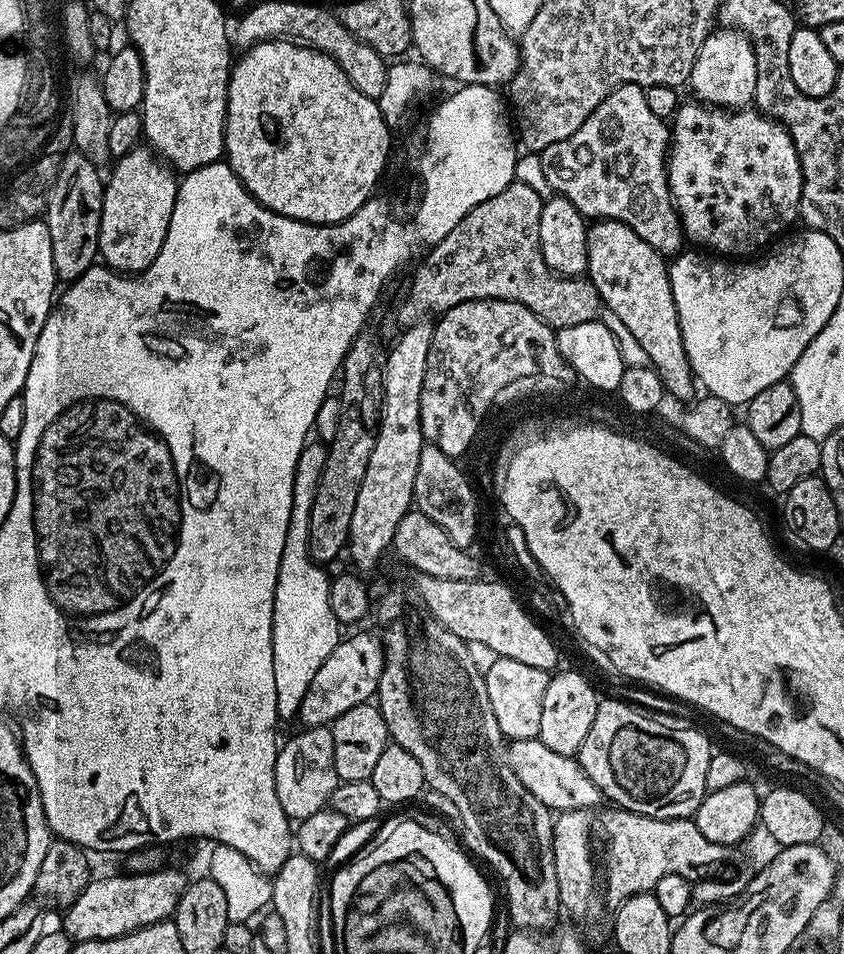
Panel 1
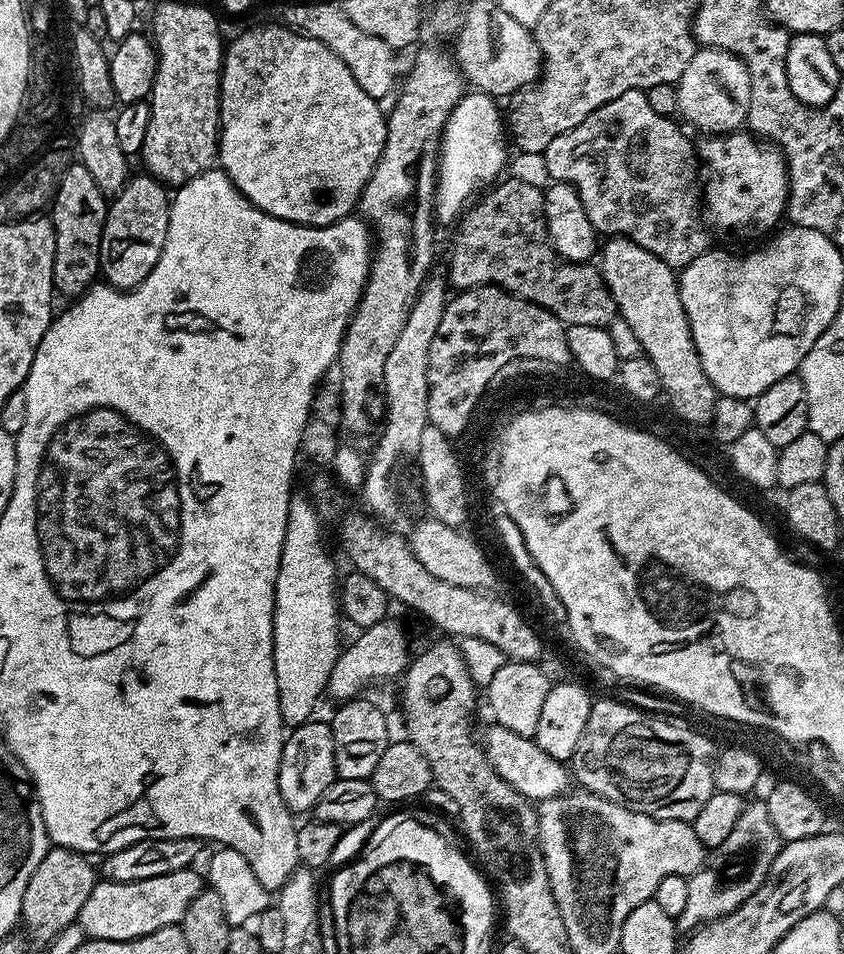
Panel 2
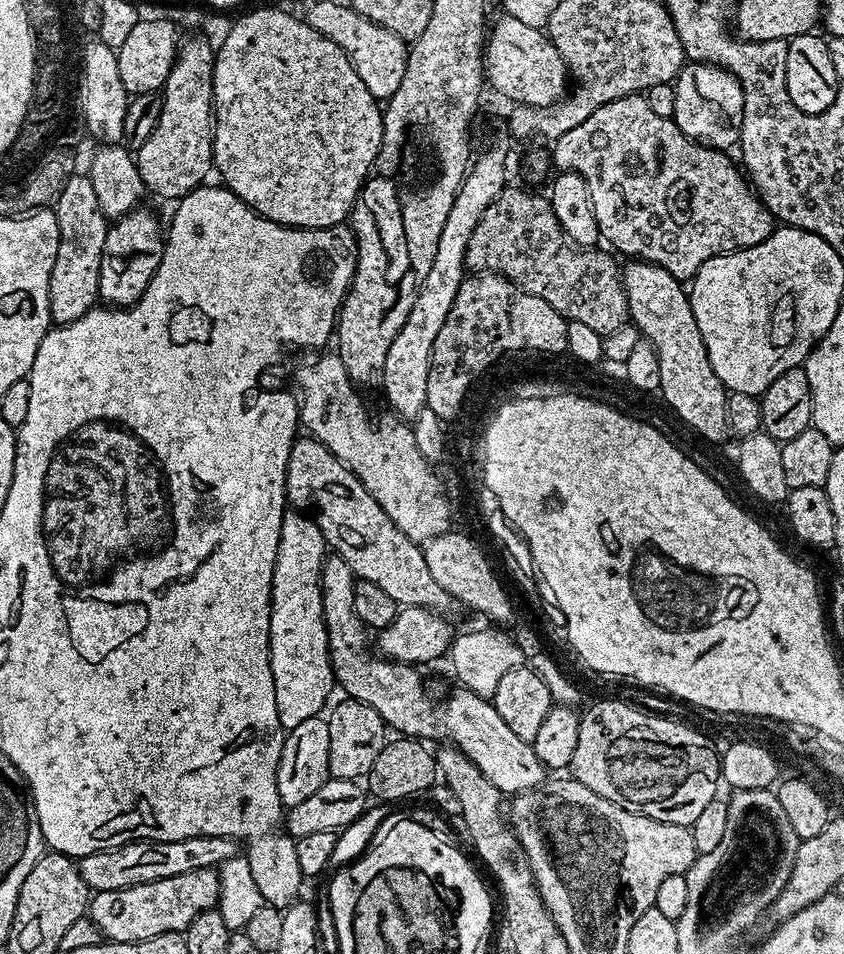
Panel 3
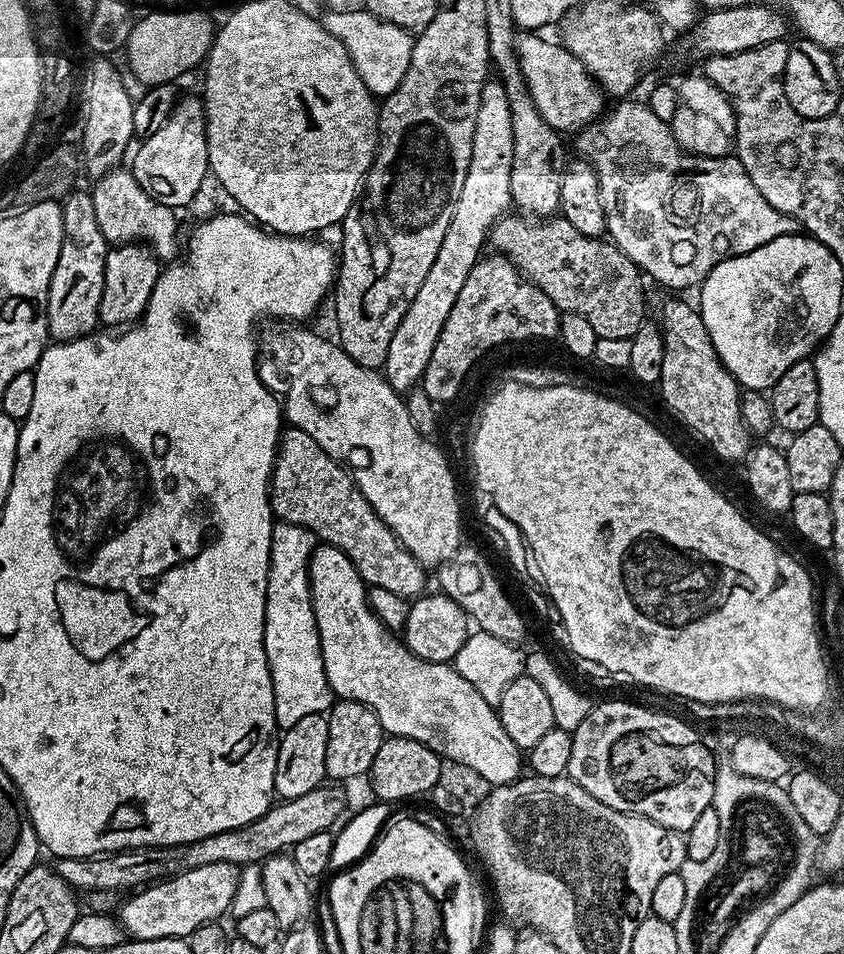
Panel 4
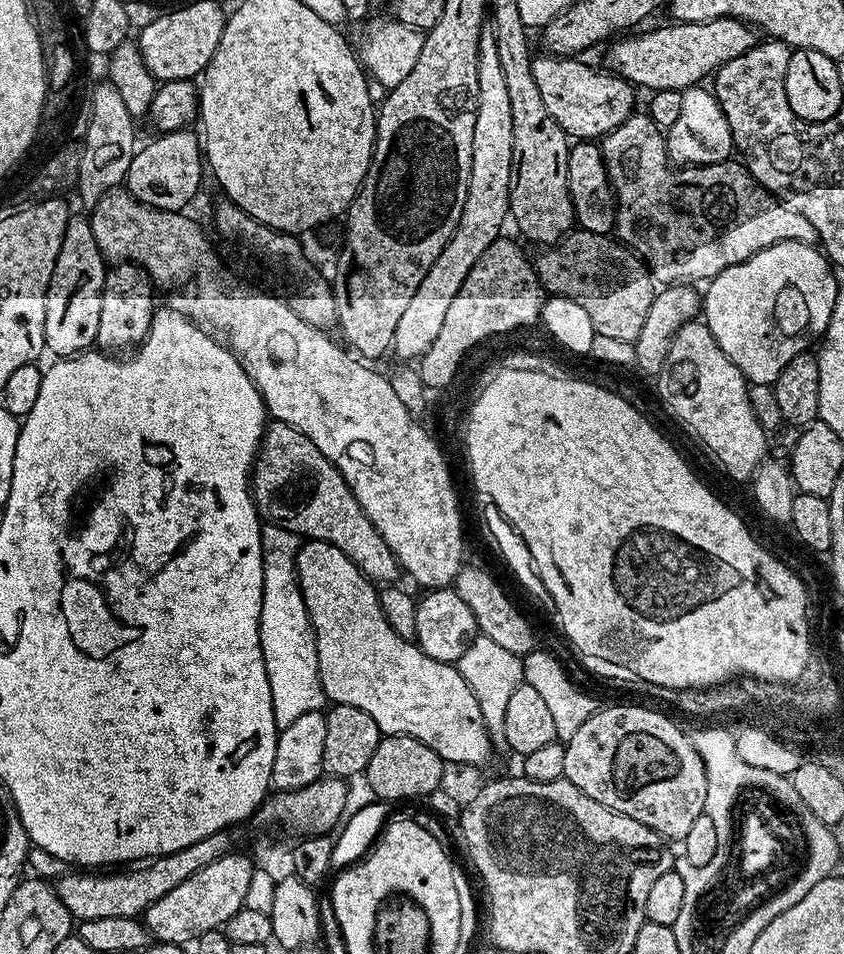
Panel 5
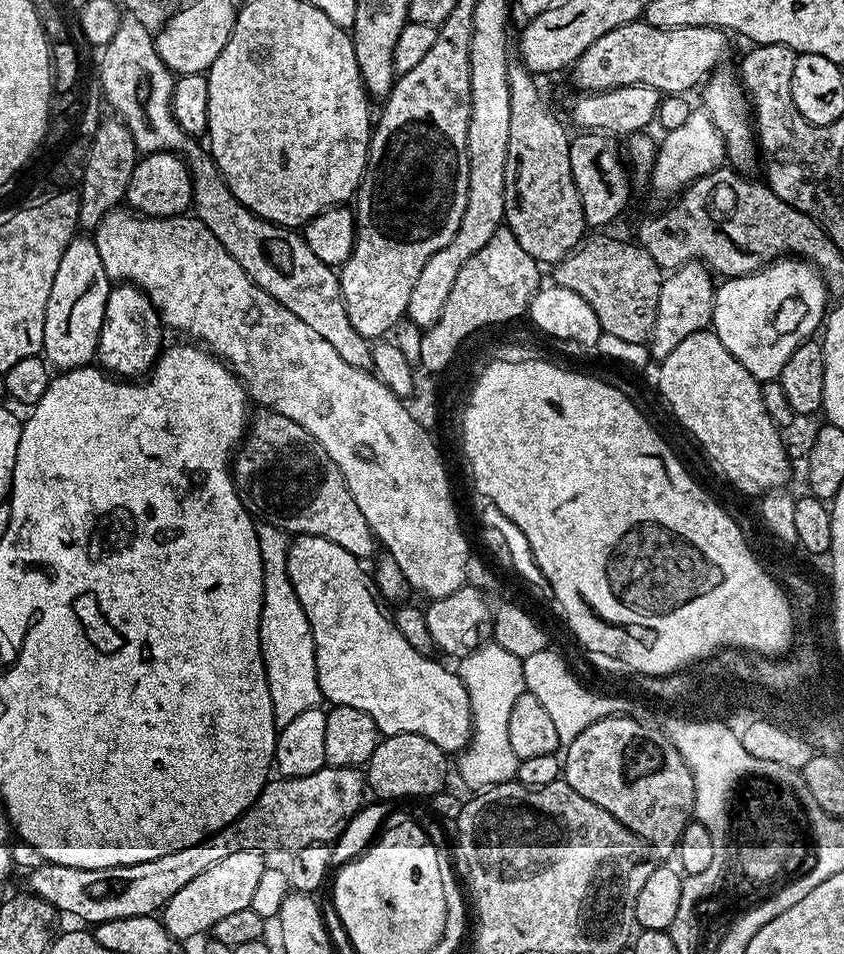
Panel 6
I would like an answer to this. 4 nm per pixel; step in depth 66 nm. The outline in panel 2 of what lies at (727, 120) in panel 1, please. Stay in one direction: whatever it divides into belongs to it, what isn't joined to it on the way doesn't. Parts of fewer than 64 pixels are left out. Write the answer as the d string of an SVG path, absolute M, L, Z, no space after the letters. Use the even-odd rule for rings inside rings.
M747 130L712 134L698 144L702 165L702 220L716 232L768 232L786 216L788 164L779 148Z

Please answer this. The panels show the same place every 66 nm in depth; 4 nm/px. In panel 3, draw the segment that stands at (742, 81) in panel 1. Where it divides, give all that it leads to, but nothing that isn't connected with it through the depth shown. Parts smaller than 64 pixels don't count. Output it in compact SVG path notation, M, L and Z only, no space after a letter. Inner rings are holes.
M699 62L685 63L674 81L674 87L676 97L671 119L676 121L682 134L698 144L705 144L707 148L728 150L731 144L732 147L739 145L744 95L740 82L725 68Z

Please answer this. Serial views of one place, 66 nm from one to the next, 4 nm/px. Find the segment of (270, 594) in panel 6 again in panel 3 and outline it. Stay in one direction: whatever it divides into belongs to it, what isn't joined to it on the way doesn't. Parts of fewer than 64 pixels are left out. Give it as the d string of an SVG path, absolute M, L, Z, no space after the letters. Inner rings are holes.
M295 510L285 511L272 575L272 609L268 635L278 722L285 730L306 722L306 718L321 715L329 703L328 695L334 689L320 589L320 571L328 551L322 530L318 530L309 516Z

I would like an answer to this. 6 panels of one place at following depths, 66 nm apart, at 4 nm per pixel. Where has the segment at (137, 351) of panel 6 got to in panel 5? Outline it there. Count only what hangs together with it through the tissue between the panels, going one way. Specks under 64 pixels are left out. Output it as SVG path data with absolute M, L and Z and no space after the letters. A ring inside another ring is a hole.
M116 262L105 271L102 310L98 314L98 334L95 343L97 349L108 354L120 354L125 350L135 349L147 338L154 311L152 291L152 277L139 264Z

